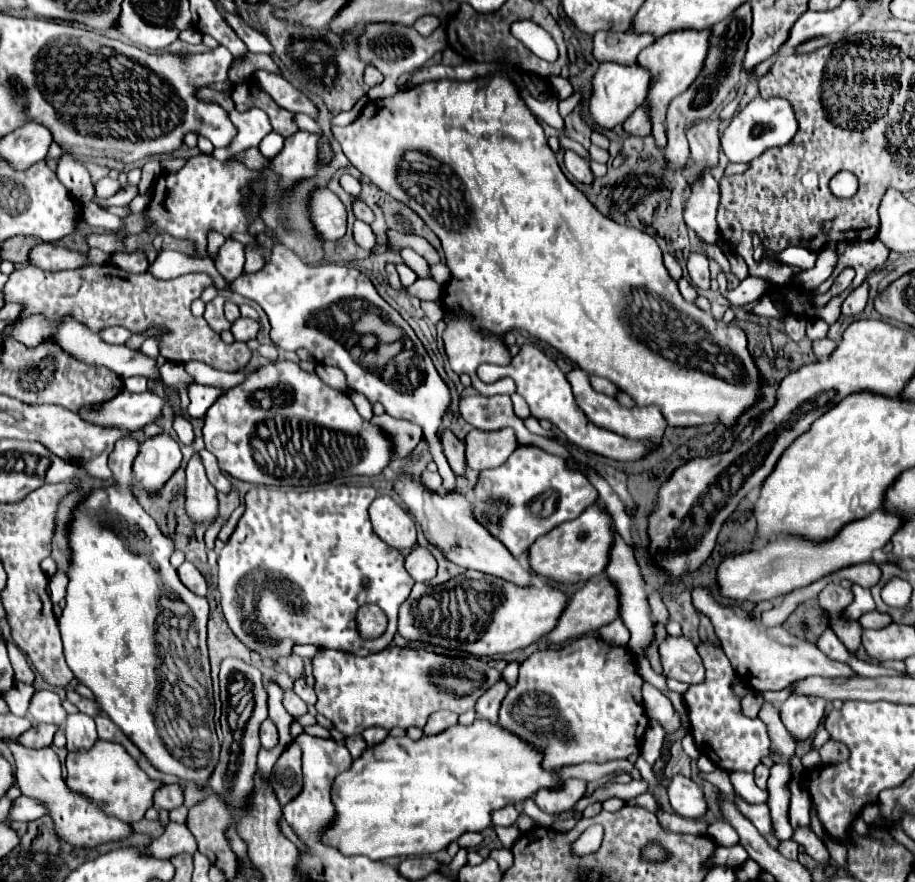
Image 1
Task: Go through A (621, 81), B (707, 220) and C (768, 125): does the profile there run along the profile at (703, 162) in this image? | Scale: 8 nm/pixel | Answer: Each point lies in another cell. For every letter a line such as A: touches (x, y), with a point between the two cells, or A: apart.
A: apart
B: touches (700, 175)
C: touches (719, 139)

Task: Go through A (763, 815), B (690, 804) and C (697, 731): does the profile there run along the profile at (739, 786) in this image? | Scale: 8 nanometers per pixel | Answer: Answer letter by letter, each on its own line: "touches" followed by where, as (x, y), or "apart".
A: touches (749, 801)
B: apart
C: touches (740, 771)

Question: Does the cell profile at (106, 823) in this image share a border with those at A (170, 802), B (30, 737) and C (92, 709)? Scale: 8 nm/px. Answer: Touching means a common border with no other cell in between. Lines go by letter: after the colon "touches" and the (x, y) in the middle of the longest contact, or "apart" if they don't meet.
A: apart
B: touches (31, 747)
C: apart

